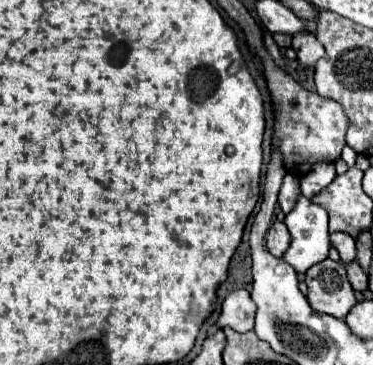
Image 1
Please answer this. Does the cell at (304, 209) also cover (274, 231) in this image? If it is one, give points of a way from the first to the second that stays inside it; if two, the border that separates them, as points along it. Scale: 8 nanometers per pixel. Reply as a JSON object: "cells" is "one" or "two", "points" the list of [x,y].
{"cells":"two","points":[[282,258],[283,253],[285,253],[285,251],[289,248],[289,245],[291,244],[291,236],[284,222]]}

